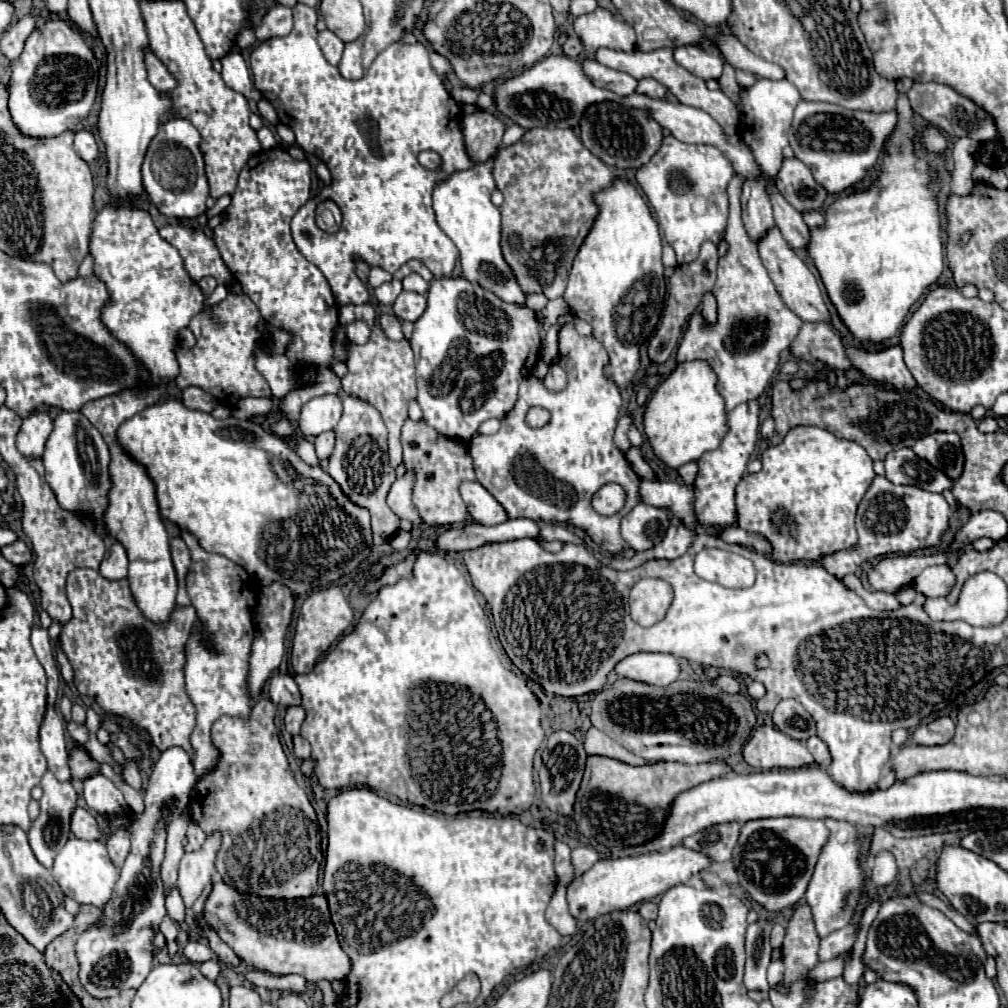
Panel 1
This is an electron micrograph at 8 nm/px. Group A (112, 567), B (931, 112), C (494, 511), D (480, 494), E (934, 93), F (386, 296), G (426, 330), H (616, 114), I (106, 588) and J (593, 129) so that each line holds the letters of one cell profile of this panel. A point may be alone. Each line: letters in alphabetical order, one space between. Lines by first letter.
A
B E
C D
F
G
H J
I

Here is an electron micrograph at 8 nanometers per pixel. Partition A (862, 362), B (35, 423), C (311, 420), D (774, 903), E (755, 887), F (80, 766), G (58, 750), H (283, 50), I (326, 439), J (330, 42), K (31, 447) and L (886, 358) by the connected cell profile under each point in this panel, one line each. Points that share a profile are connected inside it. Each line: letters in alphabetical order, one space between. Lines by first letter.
A L
B K
C
D E
F
G
H
I
J

